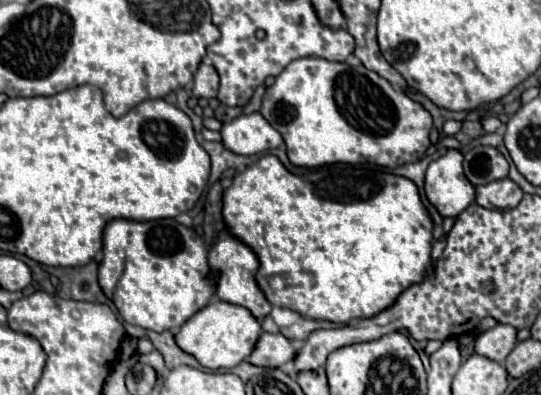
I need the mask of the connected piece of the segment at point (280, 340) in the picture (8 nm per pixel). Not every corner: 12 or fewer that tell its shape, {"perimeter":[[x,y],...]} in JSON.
{"perimeter":[[262,333],[248,361],[280,367],[294,359],[292,341]]}

